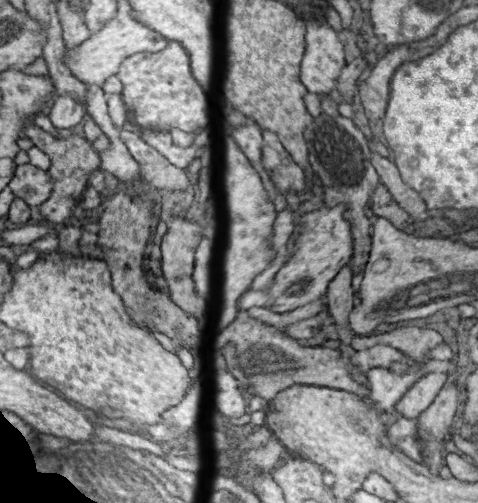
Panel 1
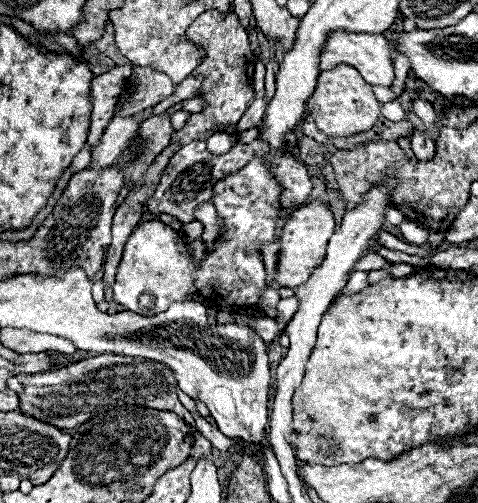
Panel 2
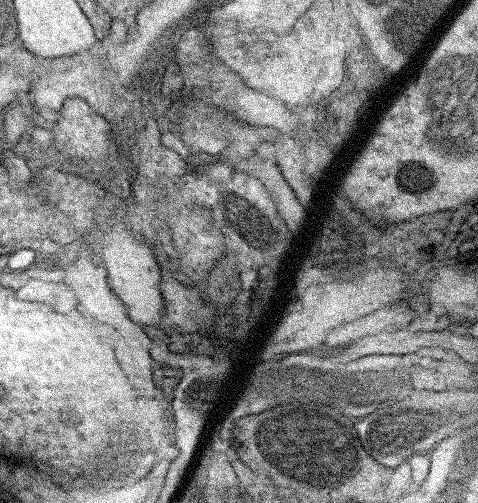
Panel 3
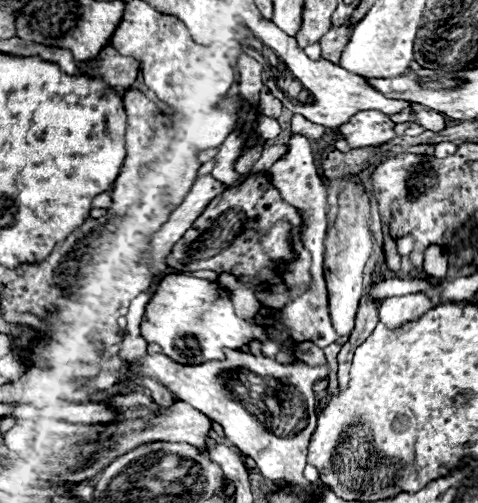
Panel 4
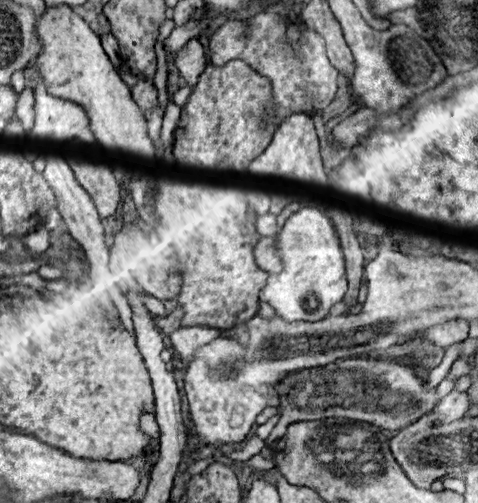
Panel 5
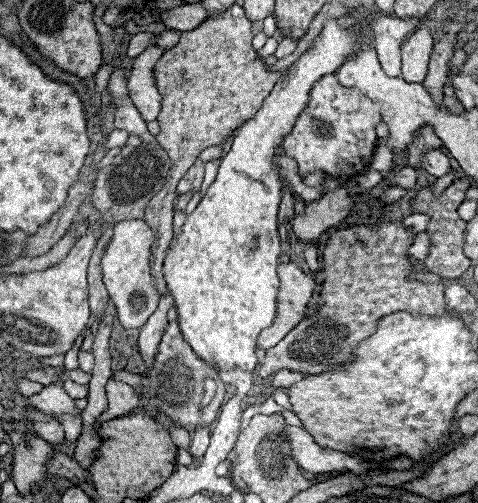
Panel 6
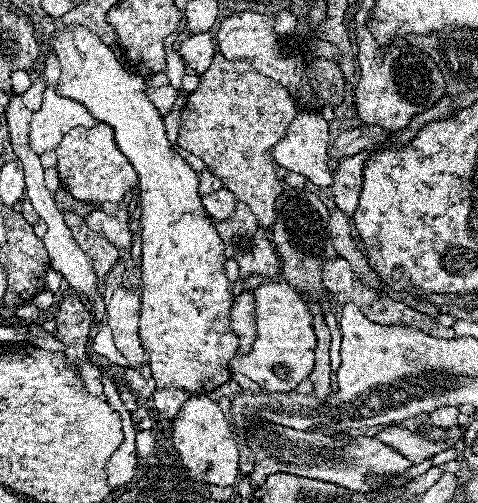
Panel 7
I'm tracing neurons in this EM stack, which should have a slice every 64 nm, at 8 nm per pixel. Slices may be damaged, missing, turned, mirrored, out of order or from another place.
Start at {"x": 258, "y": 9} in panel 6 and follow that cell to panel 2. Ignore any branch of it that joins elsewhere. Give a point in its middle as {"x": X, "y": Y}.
{"x": 241, "y": 7}

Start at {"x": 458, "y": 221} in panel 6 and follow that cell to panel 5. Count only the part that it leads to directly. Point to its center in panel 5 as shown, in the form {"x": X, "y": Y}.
{"x": 19, "y": 190}

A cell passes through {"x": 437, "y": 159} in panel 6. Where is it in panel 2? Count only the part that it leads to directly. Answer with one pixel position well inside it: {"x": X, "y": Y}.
{"x": 423, "y": 109}

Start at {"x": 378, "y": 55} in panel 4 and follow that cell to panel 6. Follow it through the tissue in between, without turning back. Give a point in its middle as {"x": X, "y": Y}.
{"x": 221, "y": 269}

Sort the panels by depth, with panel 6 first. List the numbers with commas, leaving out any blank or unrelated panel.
6, 1, 7, 5, 2, 3, 4

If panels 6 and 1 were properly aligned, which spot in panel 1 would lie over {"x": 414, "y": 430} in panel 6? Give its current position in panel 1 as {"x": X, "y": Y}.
{"x": 73, "y": 370}

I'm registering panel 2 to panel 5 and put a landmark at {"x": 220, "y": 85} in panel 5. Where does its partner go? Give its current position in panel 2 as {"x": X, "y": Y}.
{"x": 225, "y": 26}

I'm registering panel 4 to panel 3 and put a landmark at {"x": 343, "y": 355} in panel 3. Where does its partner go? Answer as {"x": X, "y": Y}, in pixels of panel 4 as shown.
{"x": 86, "y": 411}

